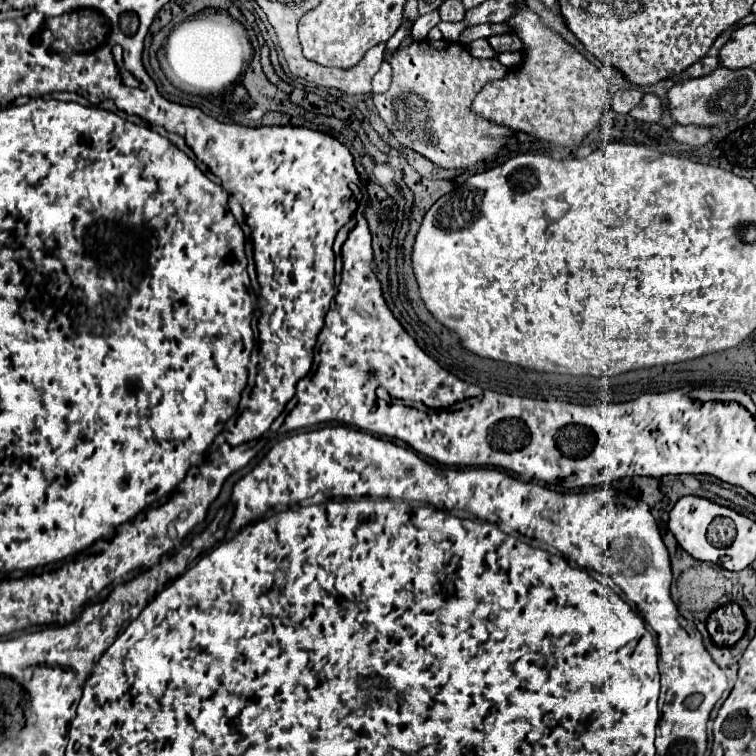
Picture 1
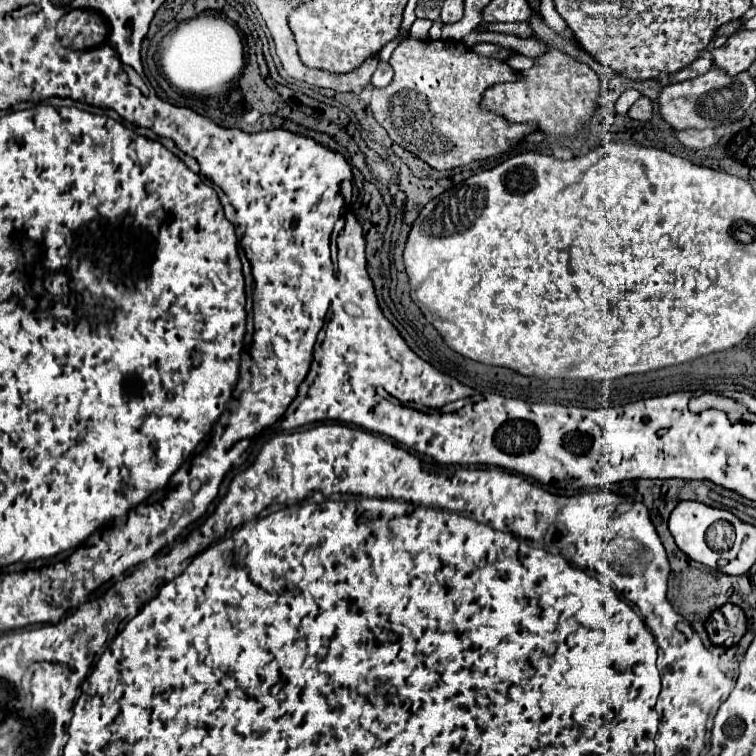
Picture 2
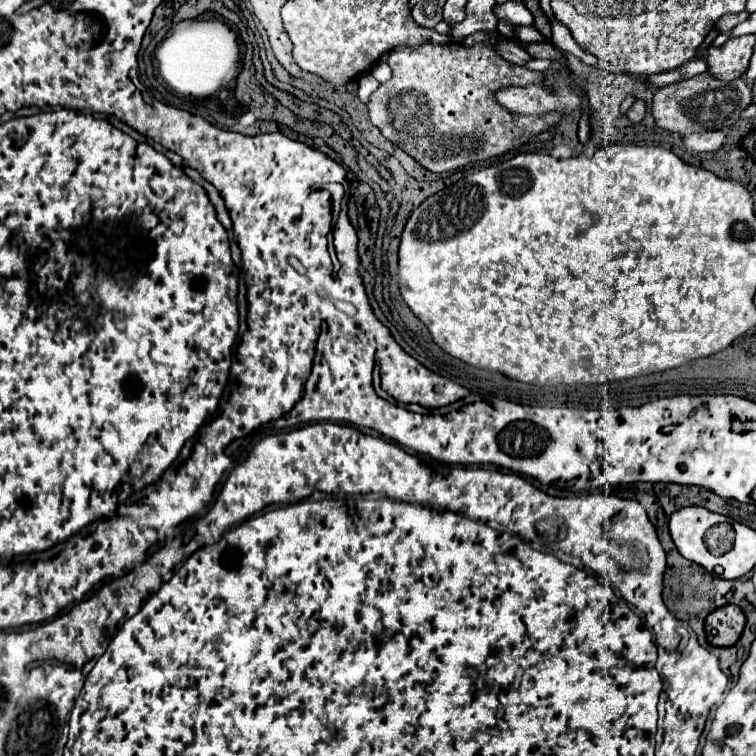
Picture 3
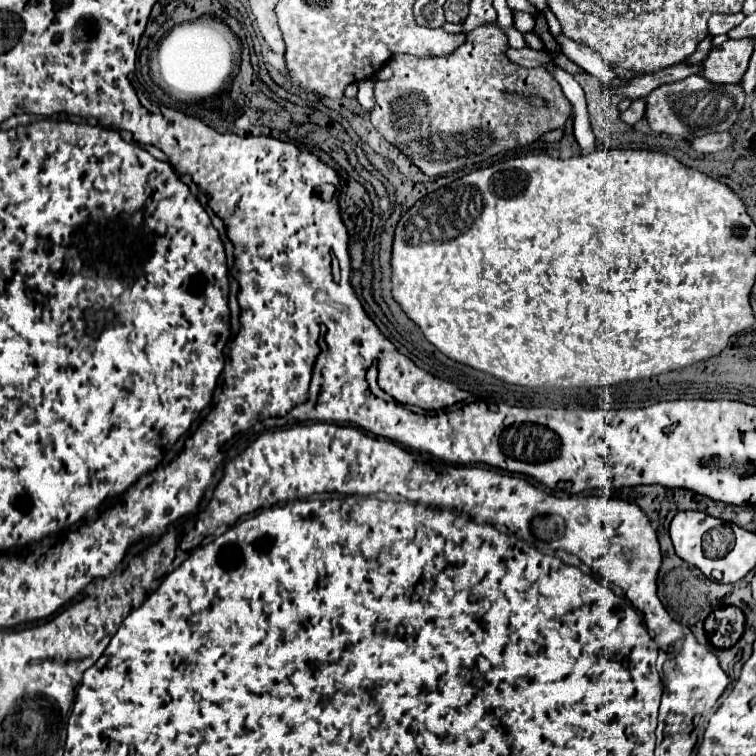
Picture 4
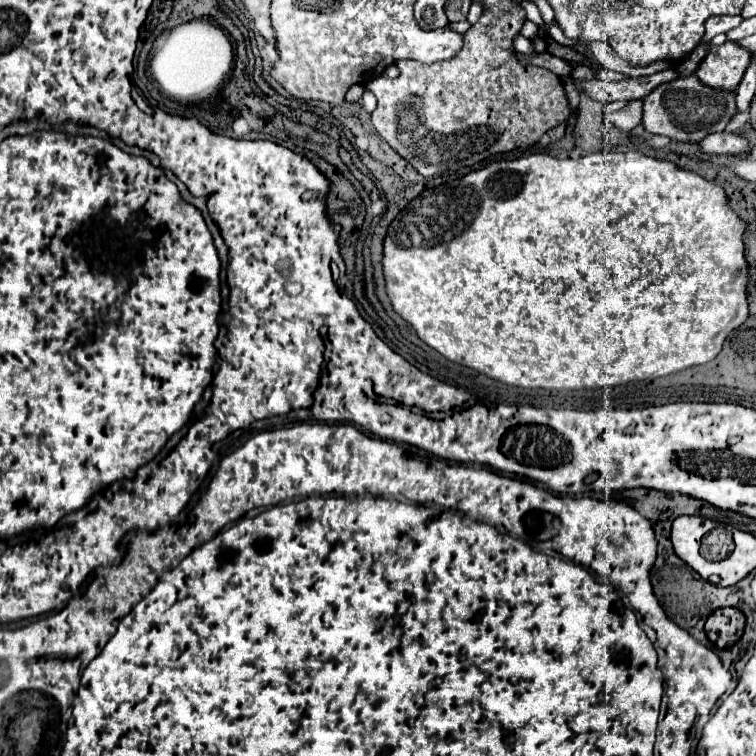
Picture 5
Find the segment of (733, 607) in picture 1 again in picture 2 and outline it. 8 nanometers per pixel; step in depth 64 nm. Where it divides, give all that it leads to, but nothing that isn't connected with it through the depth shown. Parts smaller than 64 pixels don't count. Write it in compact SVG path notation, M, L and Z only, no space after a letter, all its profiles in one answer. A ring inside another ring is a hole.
M724 604L706 620L706 632L716 646L734 646L746 634L746 616L736 604Z

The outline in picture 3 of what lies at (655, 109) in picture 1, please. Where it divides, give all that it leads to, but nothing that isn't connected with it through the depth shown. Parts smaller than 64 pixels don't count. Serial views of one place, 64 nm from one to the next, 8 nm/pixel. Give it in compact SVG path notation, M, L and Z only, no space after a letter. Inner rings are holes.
M636 100L636 102L630 106L630 110L626 112L626 116L628 116L630 122L642 122L644 114L646 114L646 102L644 102L644 100Z

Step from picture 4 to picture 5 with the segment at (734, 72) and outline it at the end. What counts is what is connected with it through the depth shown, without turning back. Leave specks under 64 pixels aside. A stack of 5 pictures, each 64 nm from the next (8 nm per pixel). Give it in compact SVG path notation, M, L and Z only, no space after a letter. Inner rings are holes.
M724 42L722 46L710 46L706 58L700 62L696 76L702 84L734 92L750 64L750 52L736 42Z

